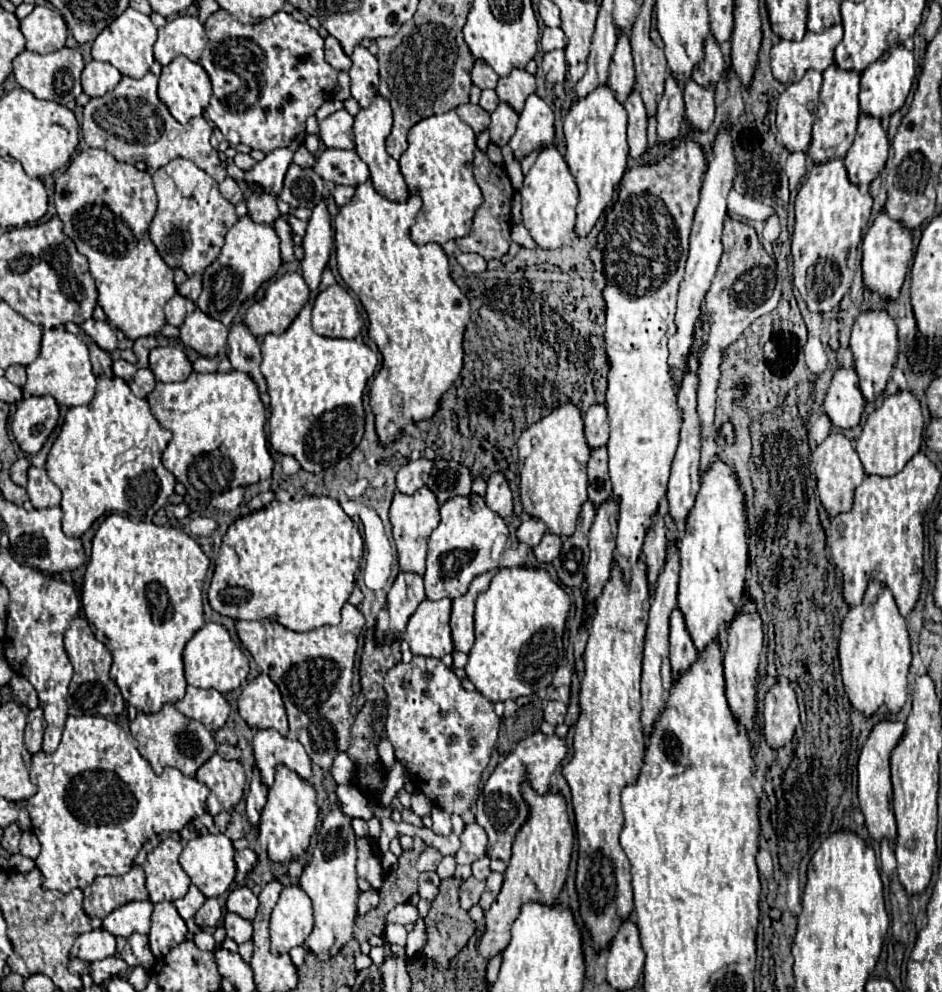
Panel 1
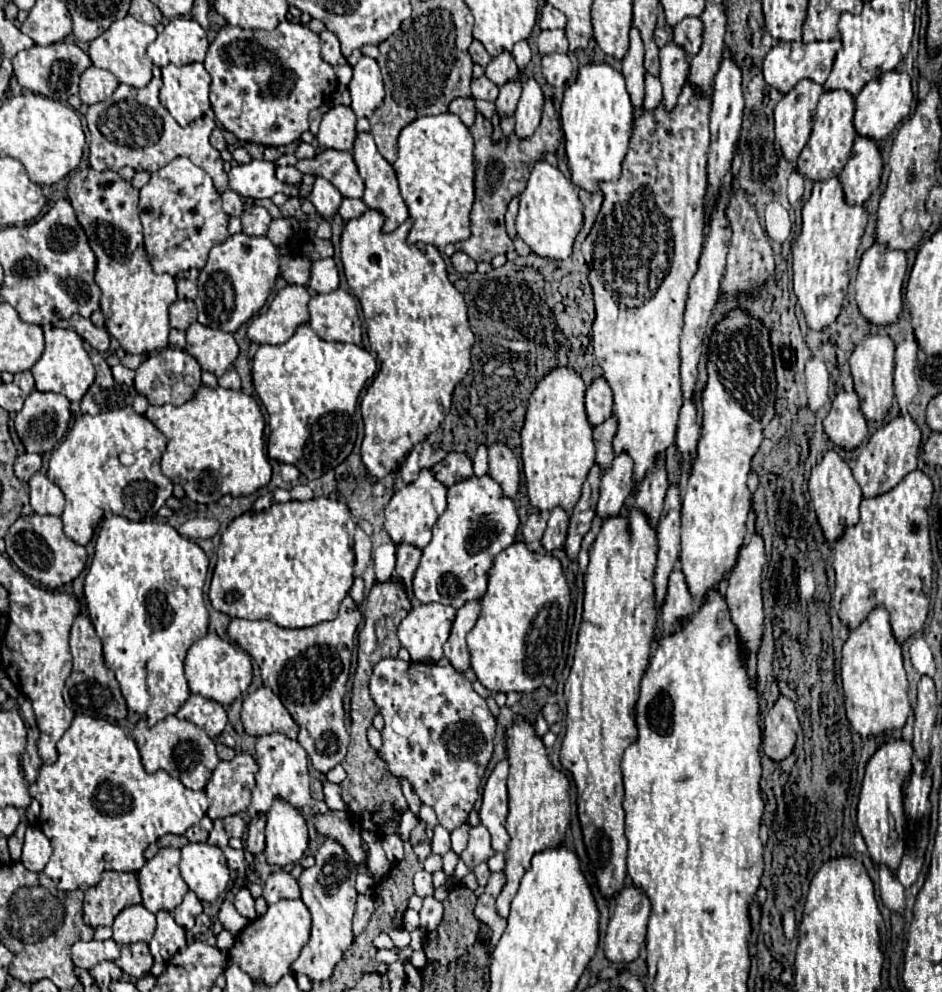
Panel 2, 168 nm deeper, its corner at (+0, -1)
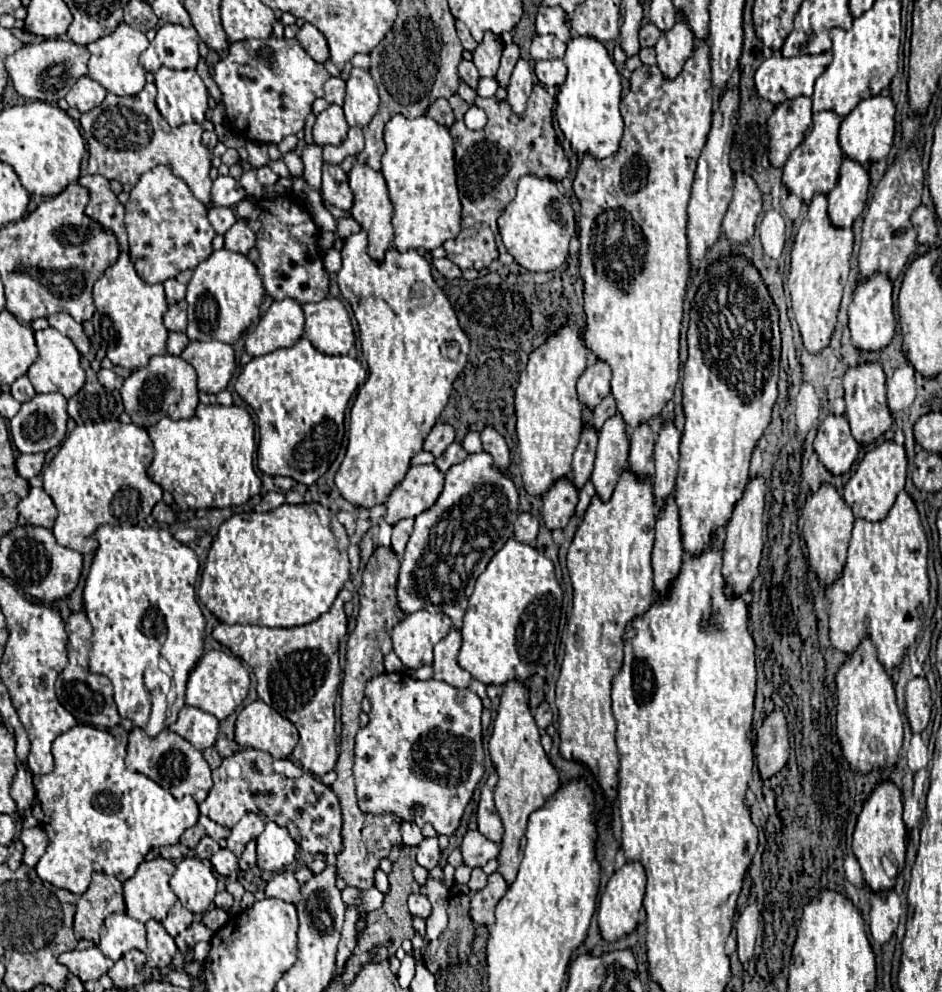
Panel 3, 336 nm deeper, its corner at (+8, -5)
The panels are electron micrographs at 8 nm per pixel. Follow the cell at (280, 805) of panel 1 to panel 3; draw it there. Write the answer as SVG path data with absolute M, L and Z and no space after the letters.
M268 822L258 836L258 866L268 872L278 872L296 860L296 842L290 838L286 826Z

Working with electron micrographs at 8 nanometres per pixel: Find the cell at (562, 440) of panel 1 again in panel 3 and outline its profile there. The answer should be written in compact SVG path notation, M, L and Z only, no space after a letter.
M564 326L544 346L530 354L528 366L516 388L516 434L520 474L530 496L542 496L558 480L572 472L572 454L582 434L582 404L576 398L576 382L586 370L588 350L576 326Z

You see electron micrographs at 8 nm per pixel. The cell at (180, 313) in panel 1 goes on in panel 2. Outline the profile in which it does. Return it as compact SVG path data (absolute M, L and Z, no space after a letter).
M176 300L170 306L170 326L178 330L186 330L196 322L196 306L192 300Z

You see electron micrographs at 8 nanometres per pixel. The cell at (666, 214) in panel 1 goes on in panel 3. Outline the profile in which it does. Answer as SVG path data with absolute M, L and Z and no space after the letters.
M700 42L674 80L662 78L656 66L638 68L630 78L630 92L620 104L624 136L618 154L606 158L606 162L590 162L590 158L584 158L572 184L582 204L578 242L586 312L584 342L598 360L612 368L616 414L624 418L628 428L650 424L672 400L678 382L678 338L688 282L686 210L696 176L696 162L706 146L714 110L708 50L708 44Z

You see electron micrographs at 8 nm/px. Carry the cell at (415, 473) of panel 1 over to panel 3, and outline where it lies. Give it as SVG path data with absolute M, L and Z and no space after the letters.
M438 422L438 424L432 428L432 432L428 434L428 438L424 440L424 448L422 448L422 450L430 452L434 458L438 458L438 456L442 456L442 452L444 452L452 442L454 442L454 430L450 430L450 426Z

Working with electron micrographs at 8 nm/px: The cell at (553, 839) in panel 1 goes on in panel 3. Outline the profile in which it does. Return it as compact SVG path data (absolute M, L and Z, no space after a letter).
M510 682L510 686L504 686L504 694L500 700L498 716L494 720L492 738L488 742L490 758L494 762L494 768L498 772L498 784L494 790L494 802L498 816L504 824L504 838L500 842L500 854L498 854L498 872L510 886L516 878L520 860L522 860L522 848L526 842L526 824L532 812L546 806L546 802L560 790L560 776L556 768L550 764L542 744L538 726L528 710L528 690L522 686L522 682Z

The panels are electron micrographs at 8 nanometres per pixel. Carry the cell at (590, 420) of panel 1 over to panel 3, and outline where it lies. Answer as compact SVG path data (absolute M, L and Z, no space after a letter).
M600 360L584 370L578 380L578 400L584 408L594 410L610 394L610 376L610 368Z

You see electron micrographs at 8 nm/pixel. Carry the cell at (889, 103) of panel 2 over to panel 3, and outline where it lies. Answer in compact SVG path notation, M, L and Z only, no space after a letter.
M878 94L858 102L858 106L842 118L840 124L840 146L848 158L854 158L860 164L870 164L888 156L892 140L894 140L894 116L896 106L890 96Z

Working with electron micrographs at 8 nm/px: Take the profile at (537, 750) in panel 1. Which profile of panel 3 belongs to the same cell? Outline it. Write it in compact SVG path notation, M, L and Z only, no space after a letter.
M492 772L488 776L488 780L484 782L484 786L482 786L476 818L478 818L478 830L480 830L480 834L484 834L488 840L500 844L504 830L502 830L502 822L500 822L500 818L496 814L496 806L494 806L494 798L492 798L496 782L498 782L498 774Z

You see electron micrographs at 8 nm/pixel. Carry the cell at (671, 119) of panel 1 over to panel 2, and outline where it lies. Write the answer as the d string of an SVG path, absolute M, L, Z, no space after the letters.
M668 42L664 48L660 48L660 82L664 88L662 104L668 110L674 108L676 98L688 80L688 70L690 64L682 46L678 46L676 42Z

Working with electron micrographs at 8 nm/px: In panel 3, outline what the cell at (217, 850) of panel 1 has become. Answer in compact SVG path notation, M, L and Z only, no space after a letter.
M186 856L176 862L176 872L170 878L170 888L194 914L202 914L214 902L216 878L212 868L208 868L198 856Z

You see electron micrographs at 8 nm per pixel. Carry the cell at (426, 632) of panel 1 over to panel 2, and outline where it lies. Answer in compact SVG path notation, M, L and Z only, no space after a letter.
M436 602L434 604L418 604L416 608L412 608L412 612L398 626L398 640L410 652L412 662L430 662L430 664L434 664L444 656L442 646L448 640L454 616L456 616L456 608L436 604Z

